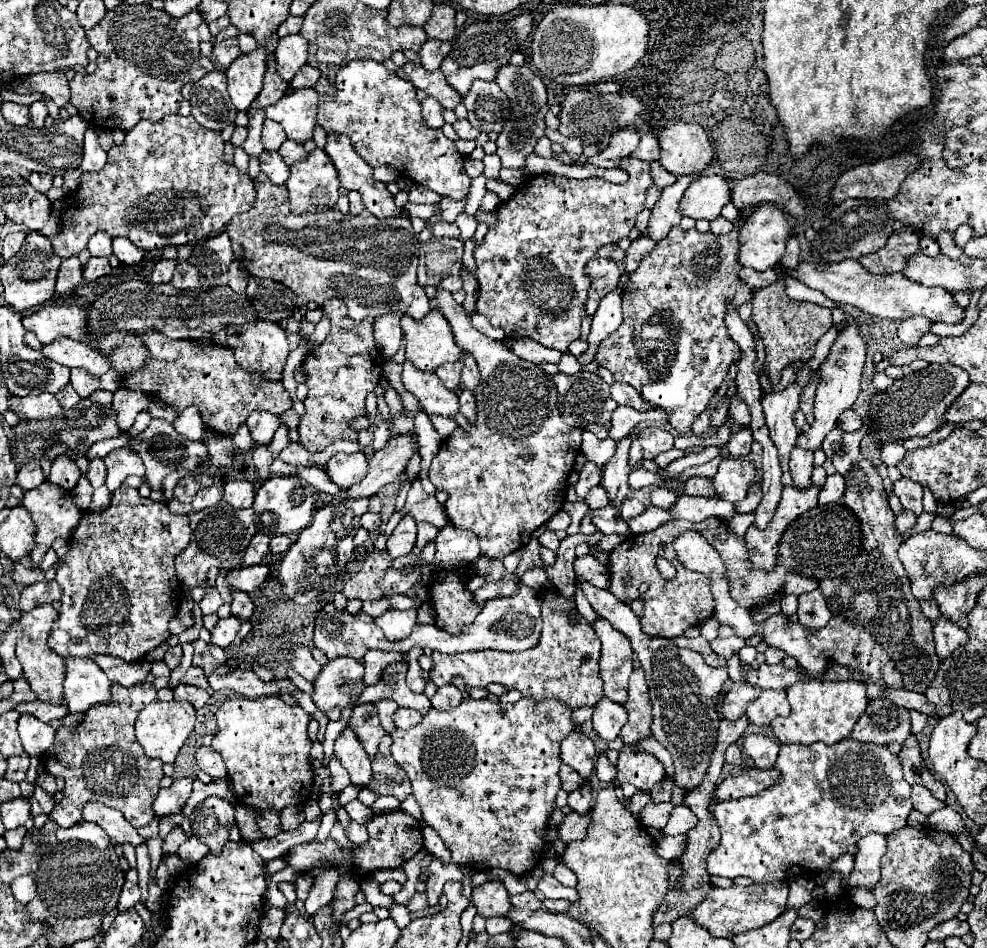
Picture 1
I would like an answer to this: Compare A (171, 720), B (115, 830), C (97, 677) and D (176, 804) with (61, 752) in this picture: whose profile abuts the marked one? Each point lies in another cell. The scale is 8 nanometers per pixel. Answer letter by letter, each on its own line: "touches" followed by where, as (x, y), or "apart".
A: touches (138, 741)
B: touches (107, 806)
C: touches (102, 703)
D: touches (152, 802)

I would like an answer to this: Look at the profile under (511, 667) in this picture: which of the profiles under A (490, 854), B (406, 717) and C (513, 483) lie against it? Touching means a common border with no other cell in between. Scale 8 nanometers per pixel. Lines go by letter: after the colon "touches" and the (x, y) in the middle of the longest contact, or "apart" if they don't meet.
A: touches (549, 697)
B: apart
C: apart

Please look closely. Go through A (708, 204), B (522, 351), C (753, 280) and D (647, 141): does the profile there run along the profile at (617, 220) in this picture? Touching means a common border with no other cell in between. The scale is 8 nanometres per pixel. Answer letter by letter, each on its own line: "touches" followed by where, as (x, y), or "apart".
A: apart
B: touches (540, 344)
C: apart
D: touches (639, 159)

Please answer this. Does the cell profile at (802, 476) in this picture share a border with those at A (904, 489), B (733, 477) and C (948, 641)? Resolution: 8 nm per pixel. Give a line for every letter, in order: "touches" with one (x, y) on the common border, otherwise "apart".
A: apart
B: apart
C: apart

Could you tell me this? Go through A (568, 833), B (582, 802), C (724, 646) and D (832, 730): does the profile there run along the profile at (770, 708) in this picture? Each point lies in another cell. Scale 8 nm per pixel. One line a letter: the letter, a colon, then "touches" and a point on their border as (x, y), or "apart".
A: apart
B: apart
C: apart
D: touches (789, 708)

